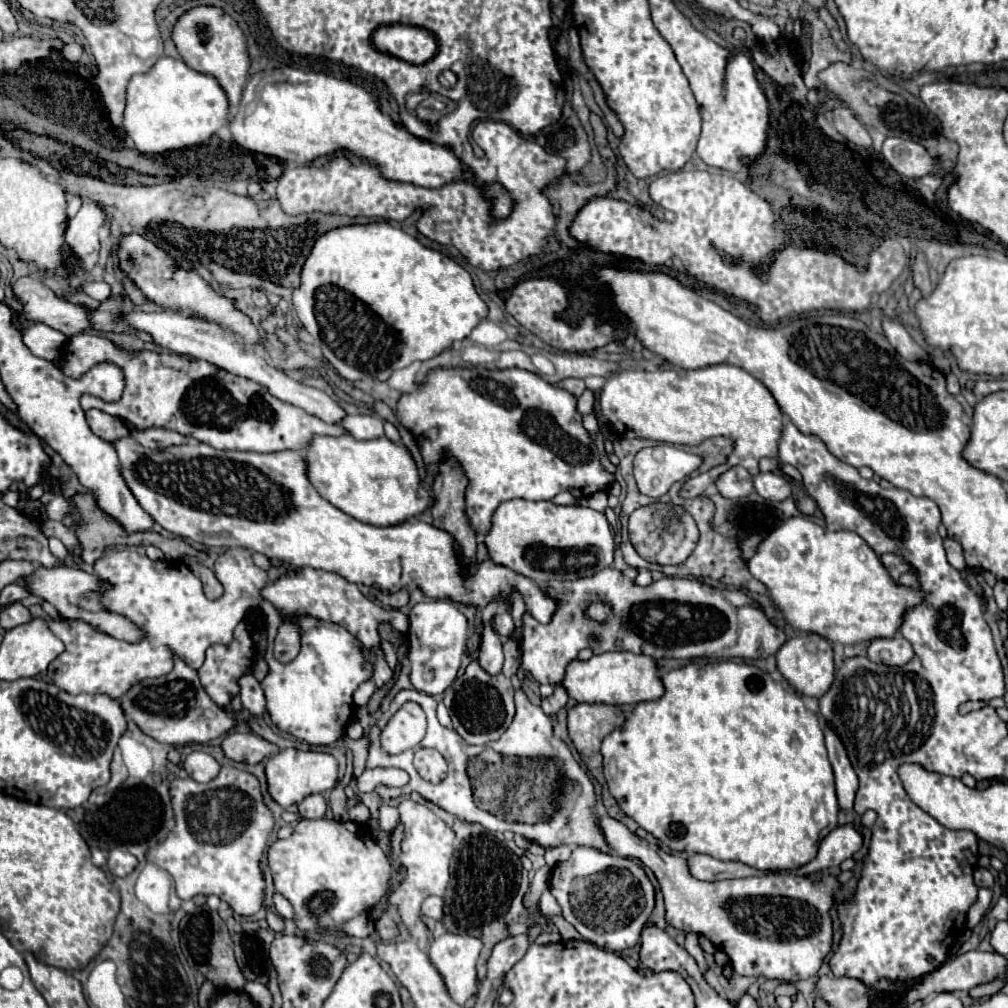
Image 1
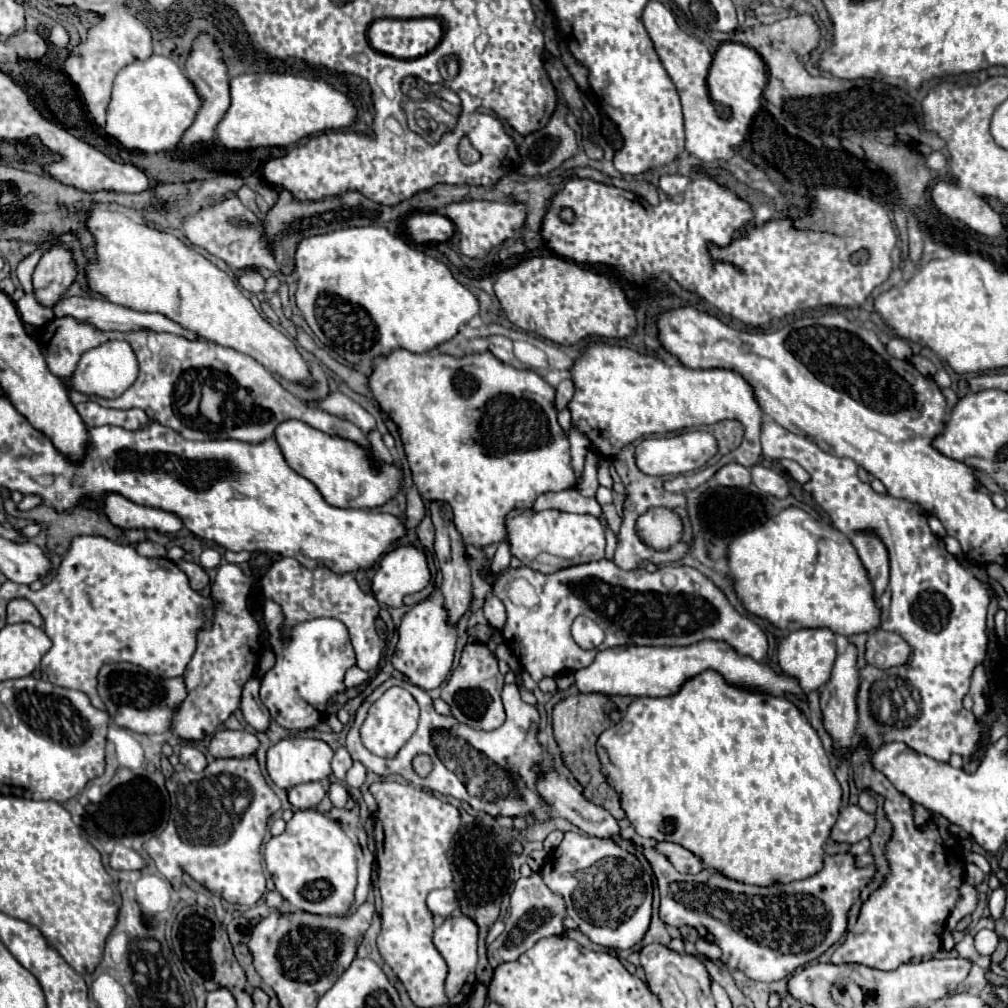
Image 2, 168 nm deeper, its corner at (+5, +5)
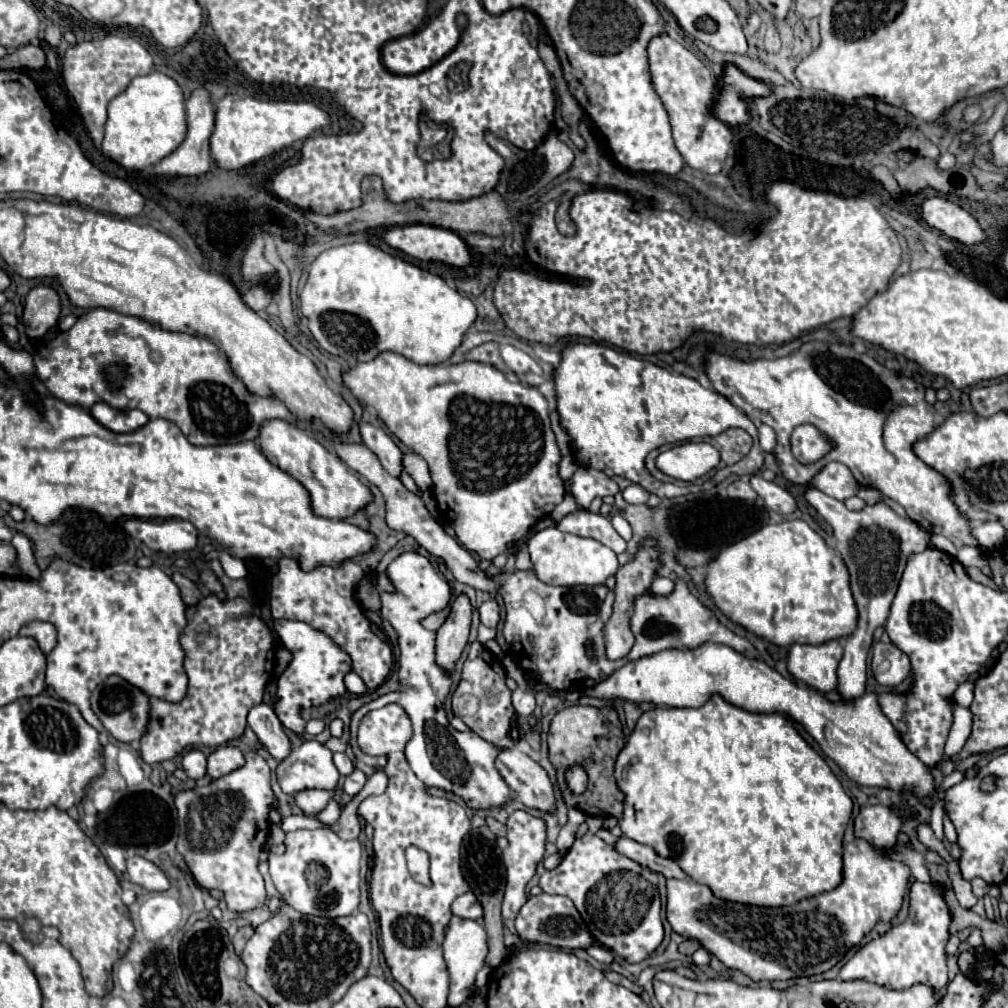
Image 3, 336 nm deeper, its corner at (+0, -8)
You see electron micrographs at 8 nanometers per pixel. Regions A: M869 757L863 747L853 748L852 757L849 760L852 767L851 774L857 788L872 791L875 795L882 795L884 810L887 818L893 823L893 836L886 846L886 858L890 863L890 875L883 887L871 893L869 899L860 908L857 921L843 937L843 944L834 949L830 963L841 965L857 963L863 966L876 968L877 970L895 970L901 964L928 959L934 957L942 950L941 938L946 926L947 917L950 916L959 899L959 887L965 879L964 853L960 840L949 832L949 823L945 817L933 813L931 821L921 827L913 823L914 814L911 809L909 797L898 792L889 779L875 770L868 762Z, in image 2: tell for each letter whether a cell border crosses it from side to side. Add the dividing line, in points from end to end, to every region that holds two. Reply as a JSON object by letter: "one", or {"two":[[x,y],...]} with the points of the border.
{"A":"one"}

